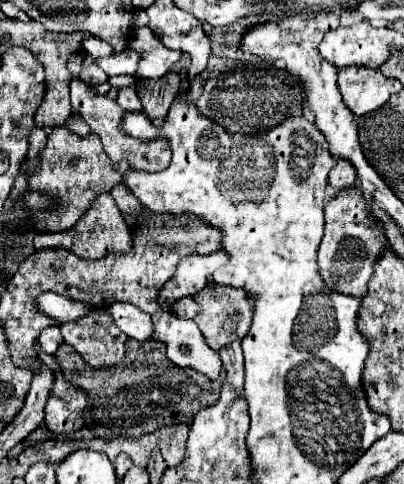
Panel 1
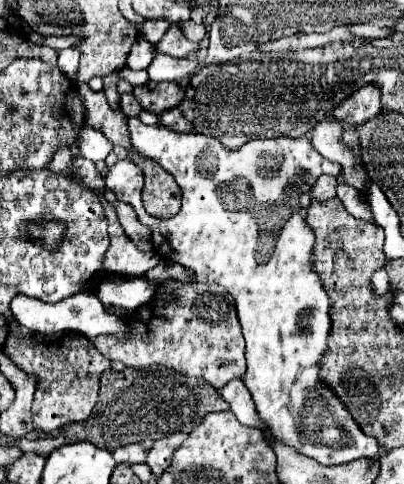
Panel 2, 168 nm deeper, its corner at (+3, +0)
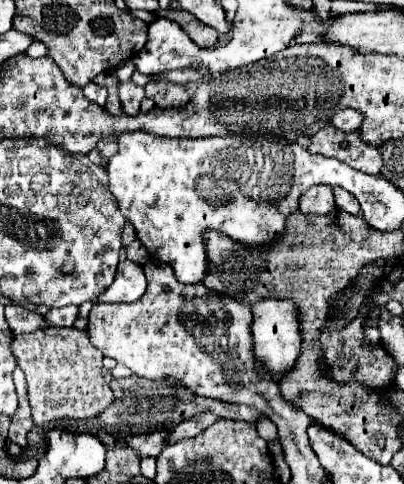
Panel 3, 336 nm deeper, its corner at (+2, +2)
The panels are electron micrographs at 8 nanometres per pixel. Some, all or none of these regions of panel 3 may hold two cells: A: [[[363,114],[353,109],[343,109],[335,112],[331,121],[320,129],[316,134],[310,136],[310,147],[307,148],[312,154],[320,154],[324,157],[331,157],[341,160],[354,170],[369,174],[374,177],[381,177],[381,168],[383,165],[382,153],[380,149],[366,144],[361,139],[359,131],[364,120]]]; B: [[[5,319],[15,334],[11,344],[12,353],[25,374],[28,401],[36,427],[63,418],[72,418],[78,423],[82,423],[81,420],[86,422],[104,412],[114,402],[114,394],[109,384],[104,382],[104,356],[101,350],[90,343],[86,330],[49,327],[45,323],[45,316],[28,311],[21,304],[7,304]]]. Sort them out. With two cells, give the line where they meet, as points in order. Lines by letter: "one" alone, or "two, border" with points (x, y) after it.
A: two, border (330, 121), (342, 131), (358, 131)
B: two, border (48, 327), (31, 331), (15, 335)

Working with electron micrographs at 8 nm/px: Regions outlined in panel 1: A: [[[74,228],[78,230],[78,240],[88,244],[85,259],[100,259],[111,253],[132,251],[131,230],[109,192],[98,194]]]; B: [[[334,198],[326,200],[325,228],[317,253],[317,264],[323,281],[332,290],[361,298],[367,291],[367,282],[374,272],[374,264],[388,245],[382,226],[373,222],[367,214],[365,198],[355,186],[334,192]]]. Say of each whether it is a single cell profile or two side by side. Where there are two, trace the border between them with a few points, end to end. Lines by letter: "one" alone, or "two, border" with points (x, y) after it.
A: one
B: one

